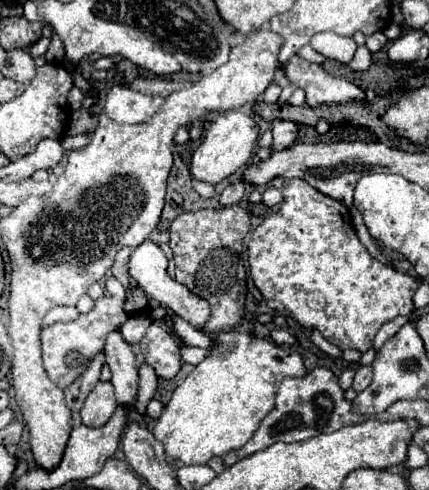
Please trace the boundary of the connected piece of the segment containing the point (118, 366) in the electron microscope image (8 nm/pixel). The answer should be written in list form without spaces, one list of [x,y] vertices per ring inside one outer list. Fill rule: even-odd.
[[[112,331],[104,347],[106,365],[112,371],[112,385],[116,389],[116,401],[120,405],[134,405],[138,391],[138,369],[134,363],[132,347],[118,331]]]

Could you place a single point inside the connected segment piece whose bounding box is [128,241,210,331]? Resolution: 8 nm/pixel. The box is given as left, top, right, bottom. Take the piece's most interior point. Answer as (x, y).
(148, 264)

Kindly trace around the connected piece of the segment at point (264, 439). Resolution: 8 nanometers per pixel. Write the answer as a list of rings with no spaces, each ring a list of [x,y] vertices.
[[[318,367],[310,373],[306,373],[306,377],[302,377],[302,379],[286,377],[276,395],[276,407],[270,411],[270,415],[266,415],[262,419],[254,437],[240,451],[236,449],[236,451],[230,451],[224,455],[224,465],[232,467],[236,461],[240,461],[248,455],[254,455],[256,451],[268,449],[276,441],[294,443],[294,441],[310,439],[316,433],[336,431],[340,427],[346,427],[346,425],[352,425],[352,423],[358,423],[364,419],[368,419],[368,417],[352,413],[352,403],[344,397],[344,391],[338,385],[338,377],[332,371]]]

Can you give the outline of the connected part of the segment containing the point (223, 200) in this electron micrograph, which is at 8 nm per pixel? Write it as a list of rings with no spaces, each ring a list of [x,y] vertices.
[[[238,181],[238,183],[232,183],[224,189],[224,193],[220,193],[220,205],[222,207],[228,207],[228,205],[236,205],[242,197],[244,197],[244,191],[246,191],[246,183],[244,181]]]

